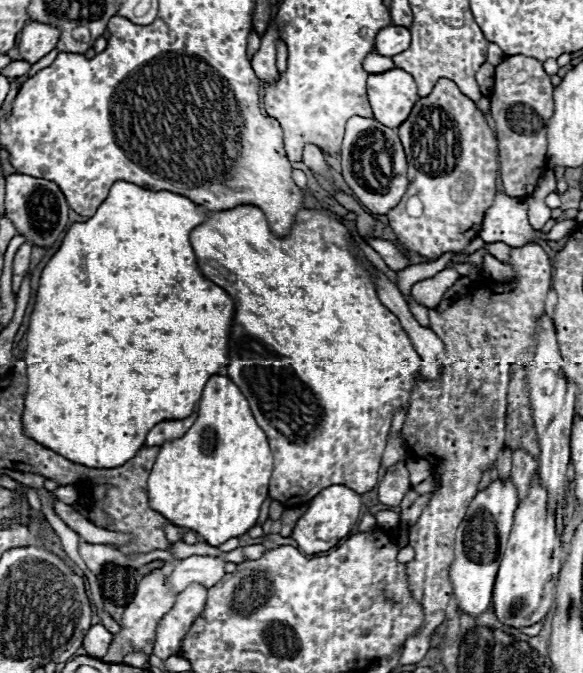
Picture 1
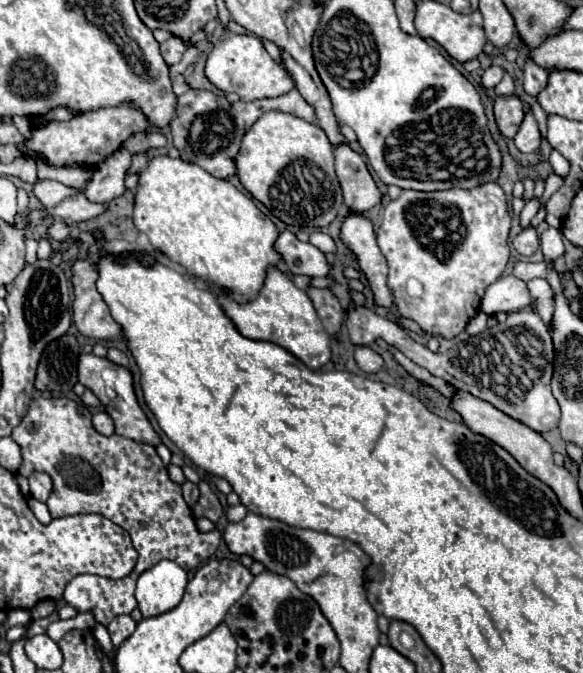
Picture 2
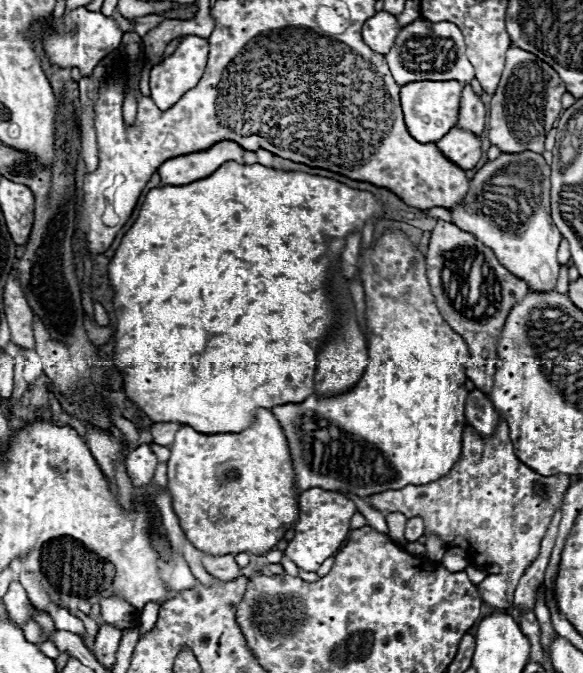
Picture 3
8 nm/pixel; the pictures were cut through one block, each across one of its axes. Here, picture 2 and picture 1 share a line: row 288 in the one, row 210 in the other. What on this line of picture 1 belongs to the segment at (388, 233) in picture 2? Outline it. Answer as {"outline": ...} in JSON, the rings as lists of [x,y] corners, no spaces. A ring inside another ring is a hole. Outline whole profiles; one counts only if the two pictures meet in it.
{"outline":[[[442,78],[436,82],[434,90],[426,98],[420,98],[416,102],[408,120],[398,126],[398,136],[404,144],[410,180],[400,204],[386,214],[390,228],[398,236],[398,244],[410,254],[420,254],[428,260],[436,260],[446,252],[458,252],[466,248],[468,242],[478,236],[482,228],[482,218],[492,206],[496,194],[498,146],[496,136],[488,126],[484,114],[468,96],[458,90],[452,80]]]}

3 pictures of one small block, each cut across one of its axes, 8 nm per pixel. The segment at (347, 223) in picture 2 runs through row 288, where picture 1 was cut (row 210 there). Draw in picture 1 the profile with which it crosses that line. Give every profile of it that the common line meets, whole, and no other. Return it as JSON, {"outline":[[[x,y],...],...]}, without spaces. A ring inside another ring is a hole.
{"outline":[[[352,116],[346,124],[340,158],[346,184],[372,214],[388,214],[388,210],[392,210],[404,196],[404,190],[408,188],[408,162],[394,128],[386,128],[374,118]]]}

